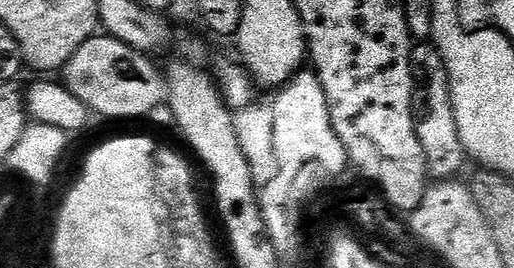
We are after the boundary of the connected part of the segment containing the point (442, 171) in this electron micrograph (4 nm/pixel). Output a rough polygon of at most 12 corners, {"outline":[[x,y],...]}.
{"outline":[[433,43],[410,54],[416,138],[429,175],[468,160],[446,63]]}

